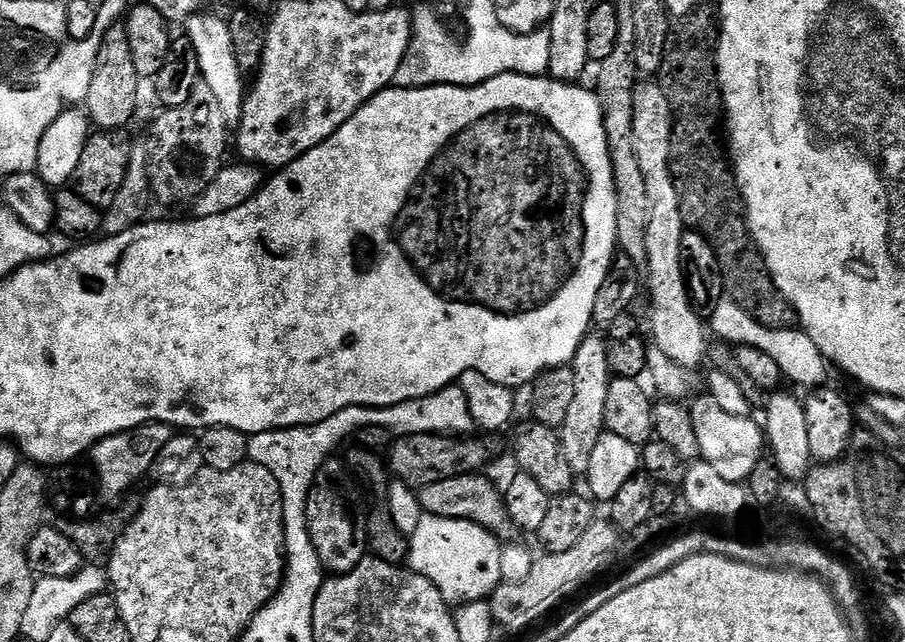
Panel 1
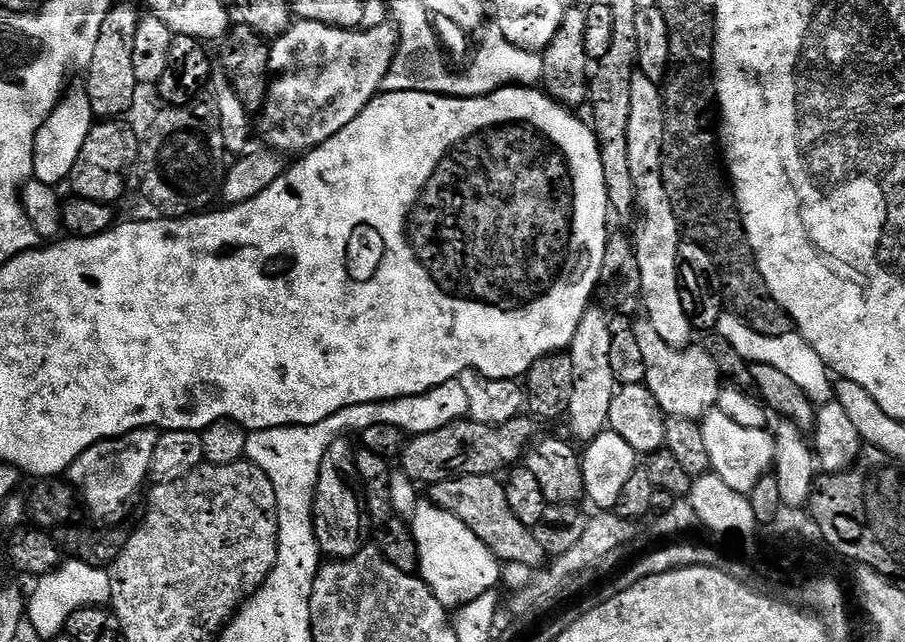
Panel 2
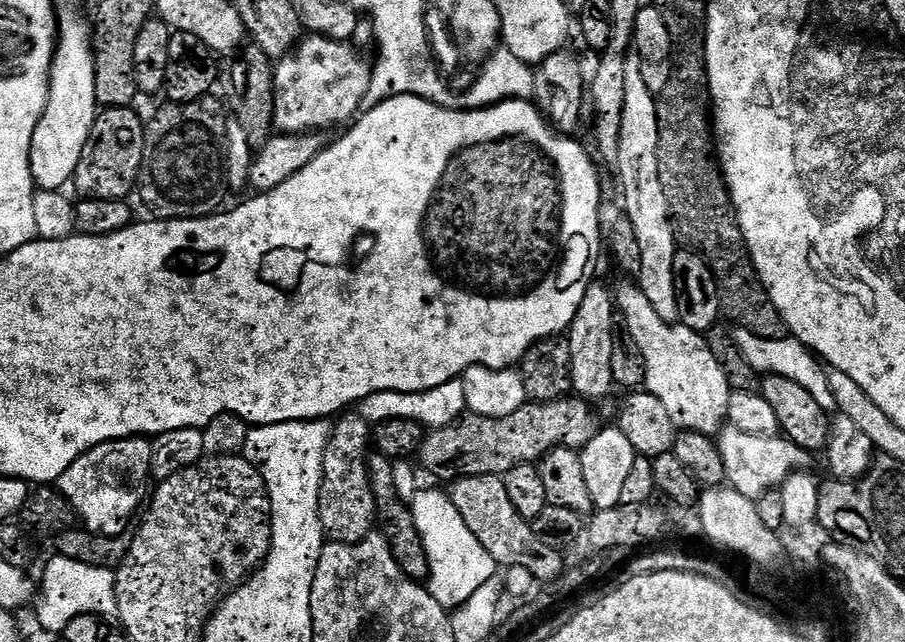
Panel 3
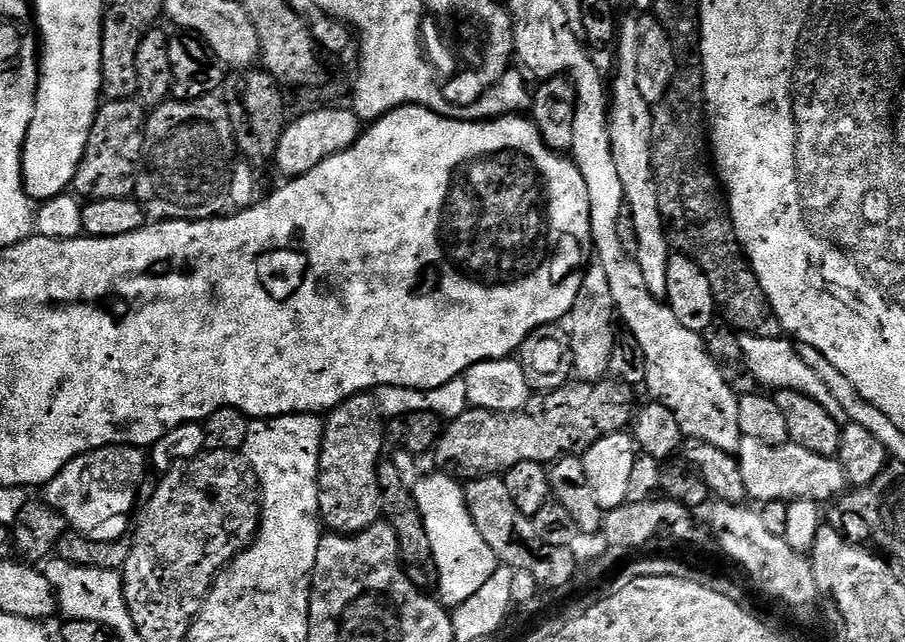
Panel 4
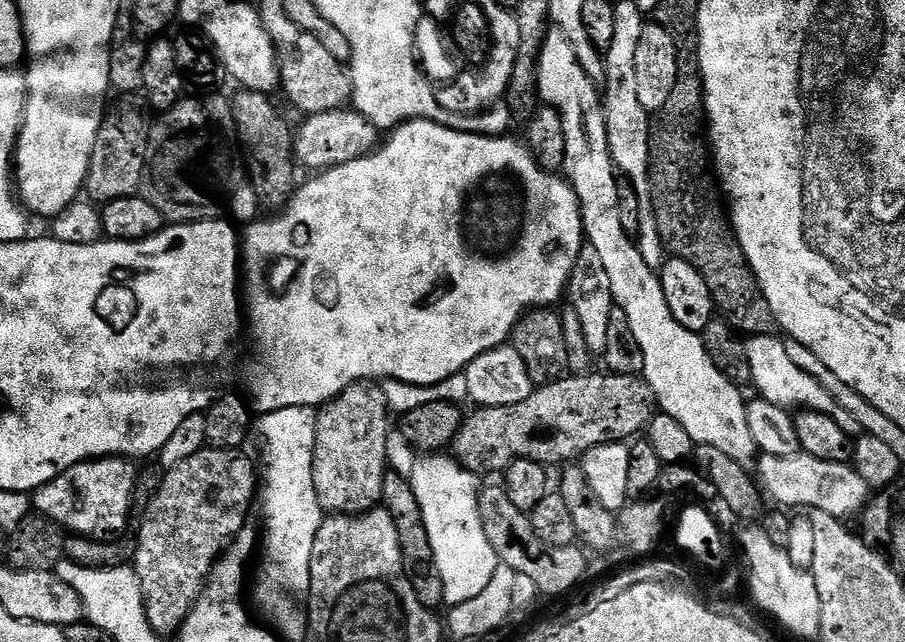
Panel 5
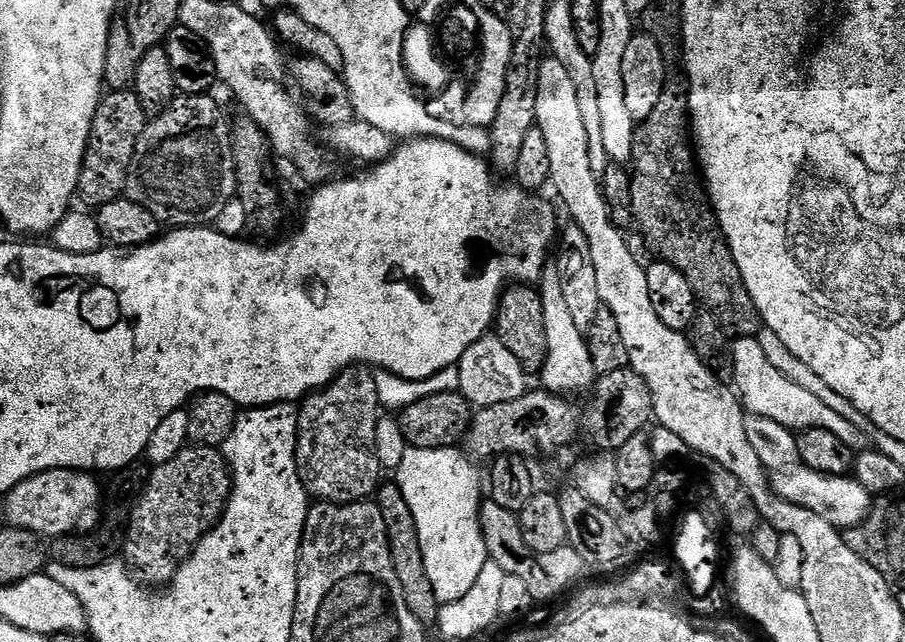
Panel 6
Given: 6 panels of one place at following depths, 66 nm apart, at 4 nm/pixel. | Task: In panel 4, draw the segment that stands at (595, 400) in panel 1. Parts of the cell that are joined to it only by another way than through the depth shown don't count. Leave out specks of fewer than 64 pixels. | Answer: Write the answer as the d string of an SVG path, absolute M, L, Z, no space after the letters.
M592 262L585 267L582 273L582 286L578 290L578 298L574 302L570 313L570 335L572 338L572 367L575 375L584 382L599 382L609 375L608 367L610 358L614 354L614 342L618 335L618 328L612 323L617 323L618 313L614 294L610 294L610 281L606 279L606 270L599 262Z

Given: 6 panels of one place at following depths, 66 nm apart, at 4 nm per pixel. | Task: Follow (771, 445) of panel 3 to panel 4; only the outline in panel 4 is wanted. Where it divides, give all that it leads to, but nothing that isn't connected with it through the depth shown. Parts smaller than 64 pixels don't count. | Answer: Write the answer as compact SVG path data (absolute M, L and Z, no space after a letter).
M743 437L738 463L742 470L742 480L746 482L748 500L757 500L756 504L760 506L775 500L835 502L844 495L850 484L839 459L810 454L810 450L802 450L802 446L791 442L782 446L770 446L766 442L758 442L758 438Z

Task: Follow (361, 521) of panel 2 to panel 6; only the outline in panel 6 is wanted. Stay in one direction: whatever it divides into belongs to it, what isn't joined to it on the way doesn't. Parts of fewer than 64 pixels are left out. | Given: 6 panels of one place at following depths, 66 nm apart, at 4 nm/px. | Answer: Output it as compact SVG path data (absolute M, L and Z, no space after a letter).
M368 366L345 368L327 388L307 397L306 405L312 415L312 453L306 468L312 471L311 491L315 495L317 492L324 502L353 504L375 497L380 491L386 469L377 448L382 431L377 377Z

